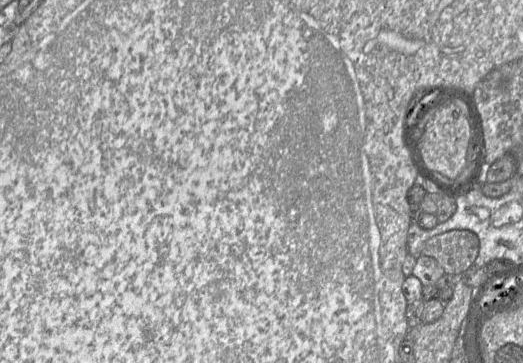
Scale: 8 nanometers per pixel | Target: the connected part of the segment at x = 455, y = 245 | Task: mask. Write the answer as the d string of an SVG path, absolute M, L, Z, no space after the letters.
M453 229L431 237L422 255L434 258L445 273L461 276L475 266L479 254L478 238L469 231Z

